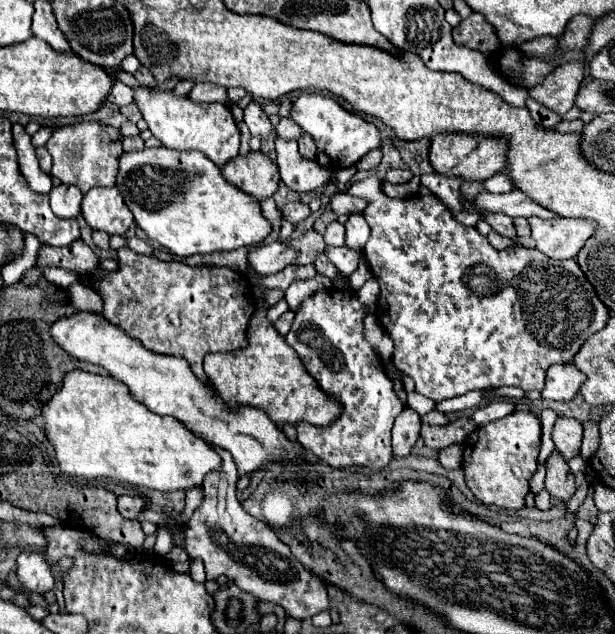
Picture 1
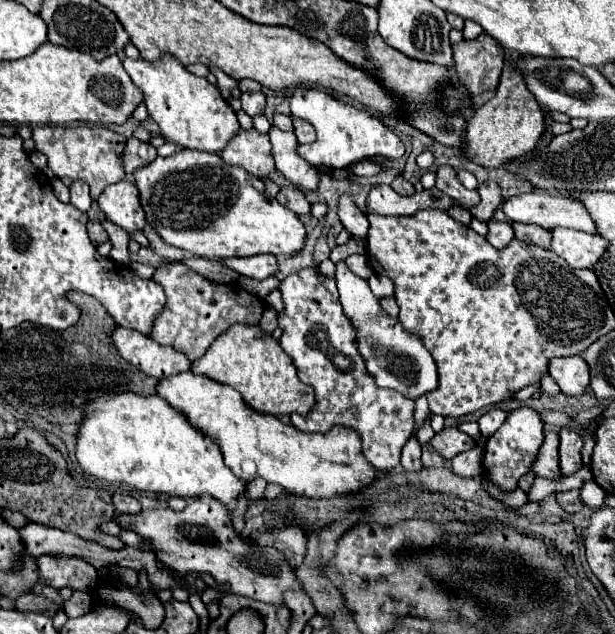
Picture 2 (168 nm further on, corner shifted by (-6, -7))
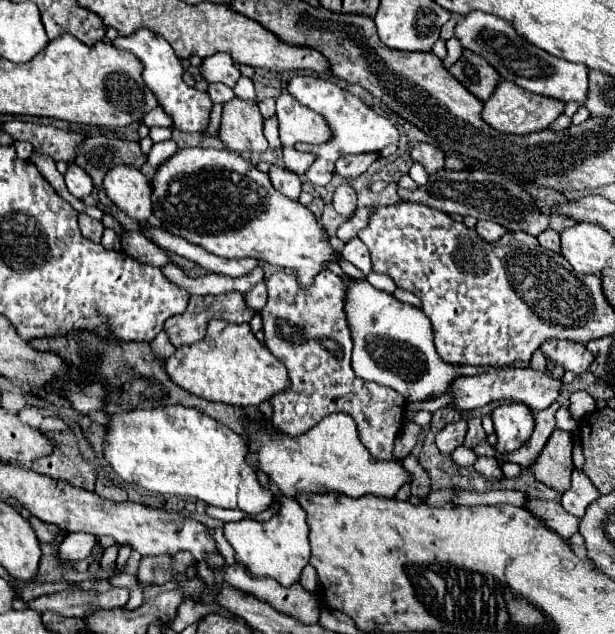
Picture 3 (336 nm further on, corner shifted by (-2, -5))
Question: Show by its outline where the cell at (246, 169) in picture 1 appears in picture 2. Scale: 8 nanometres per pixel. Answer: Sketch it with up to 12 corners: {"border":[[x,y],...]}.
{"border":[[244,131],[222,151],[224,163],[258,179],[276,171],[268,135]]}

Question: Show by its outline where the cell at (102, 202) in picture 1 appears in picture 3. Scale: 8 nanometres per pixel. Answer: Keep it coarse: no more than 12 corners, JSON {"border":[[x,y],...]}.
{"border":[[132,165],[104,177],[104,191],[118,209],[148,221],[150,181]]}

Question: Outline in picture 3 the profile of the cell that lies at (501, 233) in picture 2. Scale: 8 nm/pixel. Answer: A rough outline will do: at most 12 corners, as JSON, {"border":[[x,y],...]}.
{"border":[[478,221],[474,229],[490,243],[506,233],[502,225]]}

